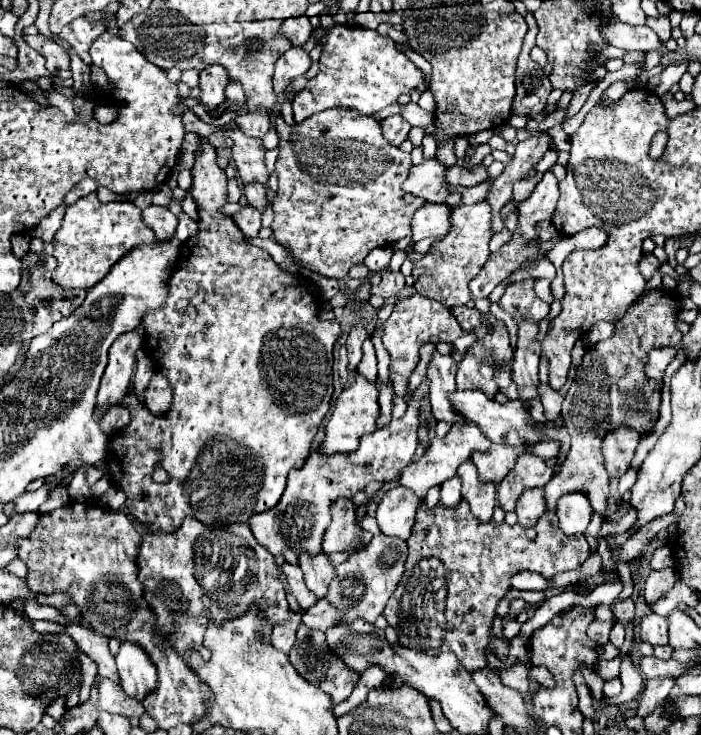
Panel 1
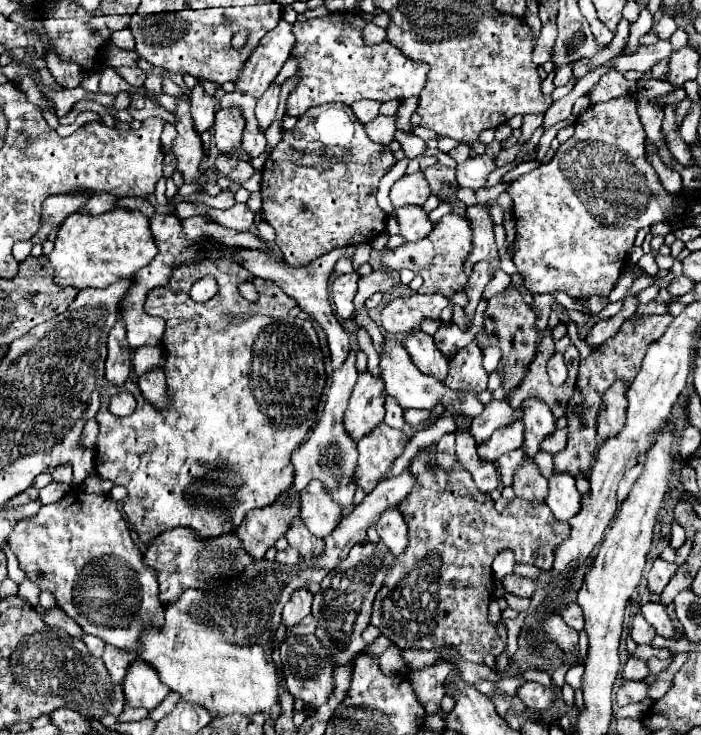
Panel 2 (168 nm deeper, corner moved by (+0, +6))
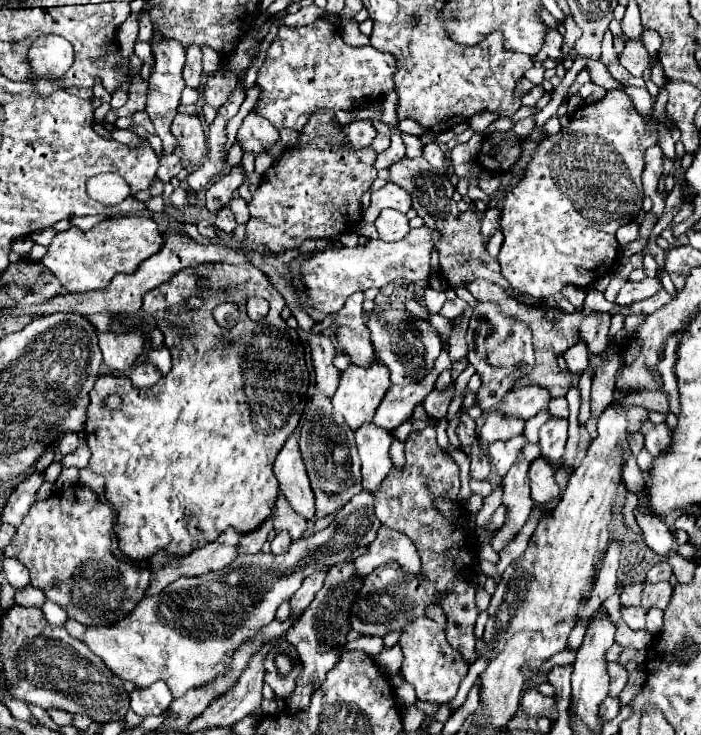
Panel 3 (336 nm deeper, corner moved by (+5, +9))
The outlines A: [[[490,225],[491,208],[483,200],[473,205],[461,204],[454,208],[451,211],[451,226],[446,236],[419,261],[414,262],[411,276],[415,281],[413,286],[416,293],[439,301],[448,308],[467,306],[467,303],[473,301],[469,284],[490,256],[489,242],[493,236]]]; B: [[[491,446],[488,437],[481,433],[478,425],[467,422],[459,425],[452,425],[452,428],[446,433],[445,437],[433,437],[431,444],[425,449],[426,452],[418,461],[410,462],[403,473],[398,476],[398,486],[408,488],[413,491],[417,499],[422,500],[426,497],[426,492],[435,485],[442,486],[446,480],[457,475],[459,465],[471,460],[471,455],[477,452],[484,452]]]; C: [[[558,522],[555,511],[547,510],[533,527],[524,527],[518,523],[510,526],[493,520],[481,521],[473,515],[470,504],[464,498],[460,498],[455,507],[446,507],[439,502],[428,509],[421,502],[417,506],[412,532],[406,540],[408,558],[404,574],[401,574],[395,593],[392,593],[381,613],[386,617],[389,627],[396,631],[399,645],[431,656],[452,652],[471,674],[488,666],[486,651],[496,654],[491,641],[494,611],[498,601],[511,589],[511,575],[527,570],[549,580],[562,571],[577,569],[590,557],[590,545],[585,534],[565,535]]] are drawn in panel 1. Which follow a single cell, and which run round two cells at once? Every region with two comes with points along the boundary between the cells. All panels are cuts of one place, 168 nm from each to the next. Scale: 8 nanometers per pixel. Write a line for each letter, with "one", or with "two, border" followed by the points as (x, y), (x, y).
A: one
B: one
C: one

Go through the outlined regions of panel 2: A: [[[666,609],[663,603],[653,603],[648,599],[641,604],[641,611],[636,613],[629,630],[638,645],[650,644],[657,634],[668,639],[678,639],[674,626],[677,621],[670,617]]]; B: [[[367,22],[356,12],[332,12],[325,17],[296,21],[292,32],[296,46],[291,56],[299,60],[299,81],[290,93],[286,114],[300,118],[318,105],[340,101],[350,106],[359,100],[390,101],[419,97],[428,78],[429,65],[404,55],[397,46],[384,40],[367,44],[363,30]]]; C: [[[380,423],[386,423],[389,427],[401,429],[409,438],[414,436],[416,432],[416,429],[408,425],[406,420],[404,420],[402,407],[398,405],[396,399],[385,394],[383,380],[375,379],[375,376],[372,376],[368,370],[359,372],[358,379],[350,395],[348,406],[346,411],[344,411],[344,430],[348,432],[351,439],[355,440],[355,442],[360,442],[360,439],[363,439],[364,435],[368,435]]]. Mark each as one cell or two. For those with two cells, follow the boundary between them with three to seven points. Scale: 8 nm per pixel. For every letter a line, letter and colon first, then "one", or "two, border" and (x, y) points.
A: two, border (640, 611), (647, 623), (657, 633)
B: one
C: two, border (385, 394), (384, 408), (383, 422)

